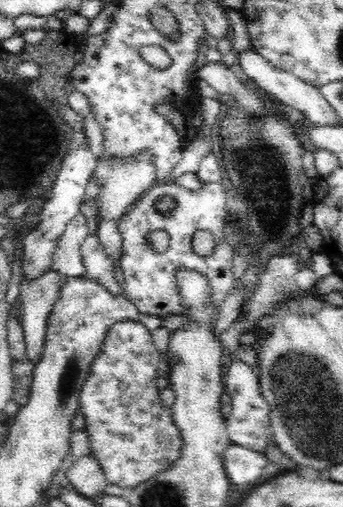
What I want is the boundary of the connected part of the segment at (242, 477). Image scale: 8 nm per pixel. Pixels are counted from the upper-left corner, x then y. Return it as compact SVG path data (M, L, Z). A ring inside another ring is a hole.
M230 444L224 450L224 468L230 483L256 483L268 463L265 455L243 445Z

